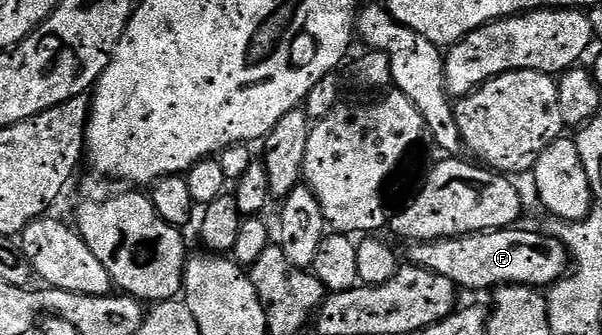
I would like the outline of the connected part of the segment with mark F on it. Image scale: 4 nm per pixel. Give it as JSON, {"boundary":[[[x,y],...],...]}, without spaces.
{"boundary":[[[506,228],[504,230],[485,230],[481,234],[463,234],[455,238],[440,238],[434,242],[418,242],[410,245],[408,261],[414,266],[435,272],[439,276],[447,276],[462,291],[489,290],[503,286],[532,286],[548,288],[564,278],[571,269],[569,250],[558,238],[548,233],[536,234],[533,230],[517,230],[521,228]]]}

